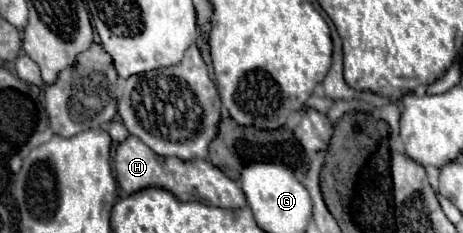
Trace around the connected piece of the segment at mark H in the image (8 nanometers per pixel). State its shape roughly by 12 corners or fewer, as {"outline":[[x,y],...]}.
{"outline":[[128,136],[114,156],[124,194],[164,188],[180,202],[246,206],[206,160],[182,162]]}

